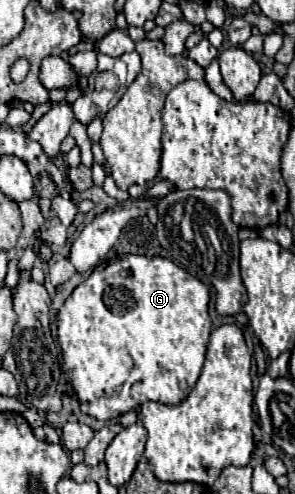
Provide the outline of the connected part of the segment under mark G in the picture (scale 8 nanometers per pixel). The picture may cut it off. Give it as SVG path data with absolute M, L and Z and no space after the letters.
M126 254L114 262L104 262L100 266L94 268L94 272L80 282L74 292L68 296L68 300L62 304L60 312L57 315L57 332L58 344L62 348L62 360L64 360L64 370L70 372L70 380L72 380L72 388L80 400L80 404L86 406L86 412L98 420L112 420L122 416L124 412L130 412L132 408L154 400L154 402L162 402L162 404L170 404L176 406L180 404L192 390L192 386L196 384L200 372L202 372L202 364L204 364L204 356L206 356L206 344L208 344L208 336L212 332L212 322L208 316L208 302L210 302L210 290L206 284L202 284L198 278L194 278L192 274L188 274L184 268L176 266L174 262L160 258L160 256L138 256L138 254Z

